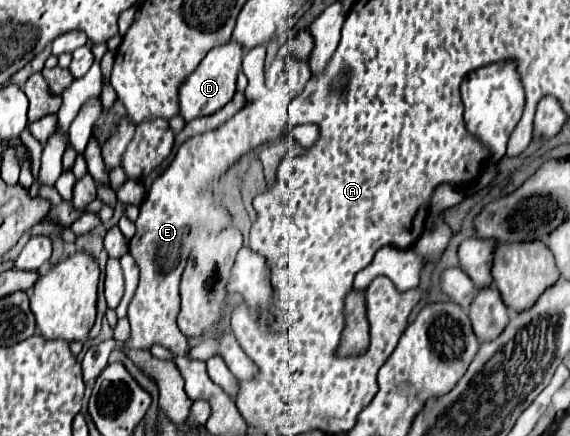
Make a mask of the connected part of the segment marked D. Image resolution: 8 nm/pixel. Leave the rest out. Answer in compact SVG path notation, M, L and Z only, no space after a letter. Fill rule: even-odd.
M231 39L229 43L217 45L203 57L199 67L187 77L187 81L179 89L181 115L185 117L185 121L191 121L201 115L211 115L231 101L231 97L235 95L235 83L237 83L237 73L241 71L243 55L245 55L243 45Z

